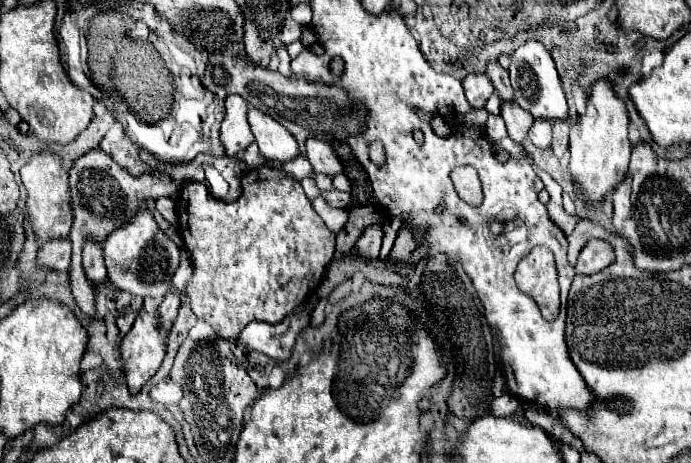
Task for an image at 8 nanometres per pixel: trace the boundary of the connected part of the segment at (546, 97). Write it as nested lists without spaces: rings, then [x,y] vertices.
[[[526,41],[512,53],[510,61],[510,83],[516,95],[516,103],[526,109],[534,119],[544,121],[566,121],[568,119],[568,105],[562,91],[562,81],[554,67],[554,61],[546,47],[538,41]]]

